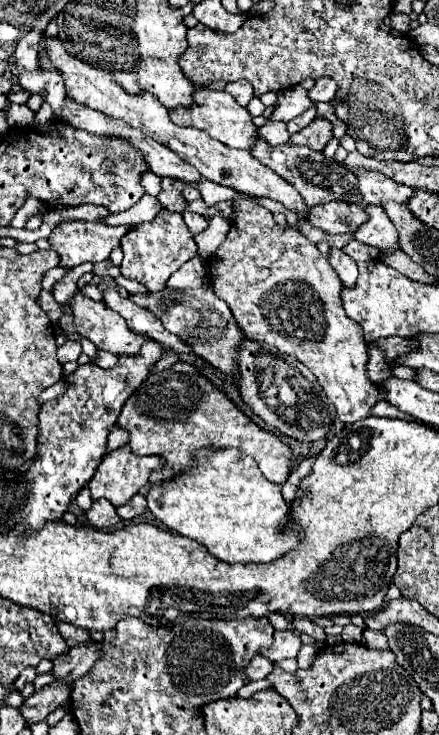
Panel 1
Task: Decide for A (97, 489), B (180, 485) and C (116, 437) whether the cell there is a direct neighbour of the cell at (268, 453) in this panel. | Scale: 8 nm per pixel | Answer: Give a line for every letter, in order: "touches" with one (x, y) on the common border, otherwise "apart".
A: touches (148, 454)
B: touches (220, 448)
C: touches (126, 431)

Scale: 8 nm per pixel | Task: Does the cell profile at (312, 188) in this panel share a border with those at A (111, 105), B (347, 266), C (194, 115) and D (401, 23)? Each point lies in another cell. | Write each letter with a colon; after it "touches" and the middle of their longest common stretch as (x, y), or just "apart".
A: touches (281, 177)
B: apart
C: touches (253, 143)
D: apart

